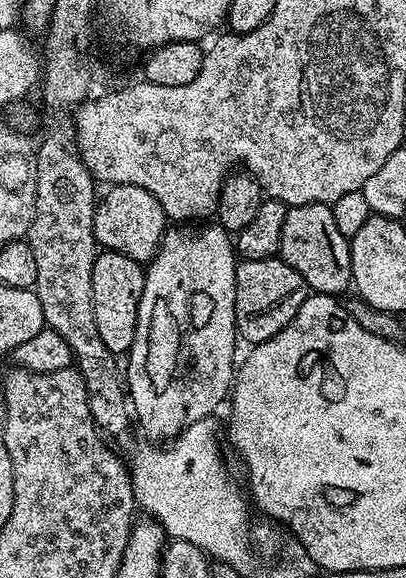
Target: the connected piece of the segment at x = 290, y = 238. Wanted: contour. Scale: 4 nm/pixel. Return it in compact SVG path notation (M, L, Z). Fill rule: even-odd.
M295 204L289 208L283 222L280 259L287 262L307 282L314 293L326 296L337 296L353 283L351 254L349 253L350 237L339 234L335 227L335 214L327 204Z

